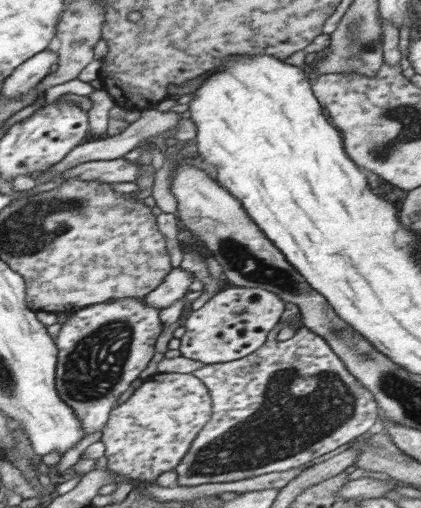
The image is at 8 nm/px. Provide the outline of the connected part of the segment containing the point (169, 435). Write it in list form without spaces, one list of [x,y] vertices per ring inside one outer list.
[[[155,373],[151,378],[142,381],[134,393],[118,404],[109,413],[108,422],[102,429],[100,441],[106,446],[104,455],[108,462],[106,468],[118,475],[126,475],[130,479],[138,479],[142,484],[155,483],[164,471],[175,470],[180,460],[190,450],[198,432],[212,415],[212,401],[208,388],[193,373]]]

